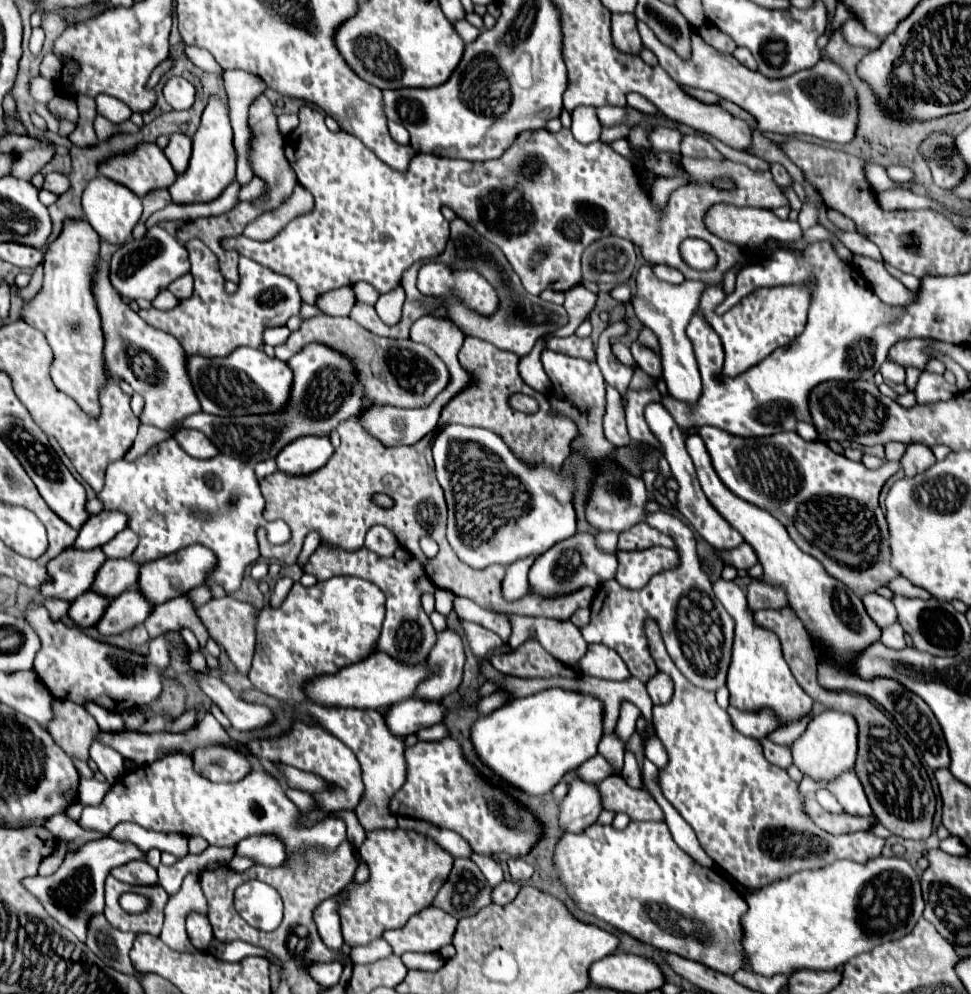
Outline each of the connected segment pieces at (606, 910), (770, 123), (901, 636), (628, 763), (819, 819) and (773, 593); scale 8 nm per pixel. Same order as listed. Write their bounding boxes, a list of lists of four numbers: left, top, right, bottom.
[[555,820,747,976],[637,20,859,144],[881,624,905,648],[621,751,642,787],[805,796,877,834],[747,580,789,612]]

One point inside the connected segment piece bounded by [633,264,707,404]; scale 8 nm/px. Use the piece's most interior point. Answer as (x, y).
(666, 309)

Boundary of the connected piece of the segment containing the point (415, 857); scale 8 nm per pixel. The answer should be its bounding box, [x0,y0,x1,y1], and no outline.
[341,828,455,946]

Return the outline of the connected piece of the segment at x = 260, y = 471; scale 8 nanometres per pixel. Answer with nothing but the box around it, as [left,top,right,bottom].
[255,458,277,480]

